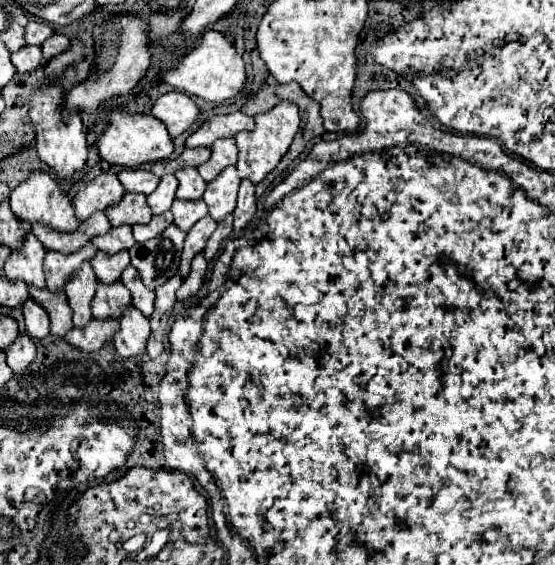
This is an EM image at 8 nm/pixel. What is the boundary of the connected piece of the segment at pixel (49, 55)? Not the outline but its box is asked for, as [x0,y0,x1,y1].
[41,34,71,60]

